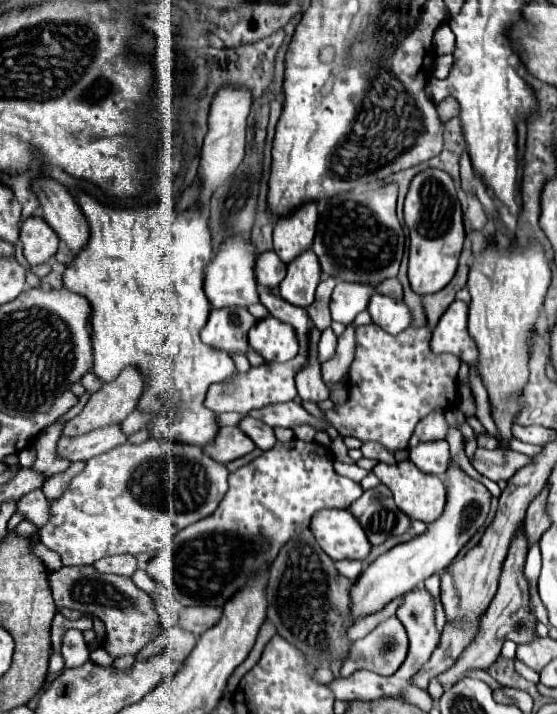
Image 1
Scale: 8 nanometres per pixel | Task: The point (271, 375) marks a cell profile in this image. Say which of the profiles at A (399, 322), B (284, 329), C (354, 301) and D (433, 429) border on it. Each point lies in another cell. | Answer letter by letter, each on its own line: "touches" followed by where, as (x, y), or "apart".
A: apart
B: touches (282, 362)
C: apart
D: apart

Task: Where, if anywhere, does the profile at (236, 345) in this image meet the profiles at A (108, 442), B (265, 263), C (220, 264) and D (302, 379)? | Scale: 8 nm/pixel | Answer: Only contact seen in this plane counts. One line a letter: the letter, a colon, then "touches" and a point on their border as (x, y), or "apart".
A: apart
B: apart
C: touches (229, 306)
D: apart

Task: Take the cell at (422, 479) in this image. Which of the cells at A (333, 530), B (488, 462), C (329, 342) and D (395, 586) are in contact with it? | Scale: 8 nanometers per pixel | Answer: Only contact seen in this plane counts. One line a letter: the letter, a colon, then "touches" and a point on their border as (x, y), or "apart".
A: apart
B: apart
C: apart
D: touches (445, 501)

